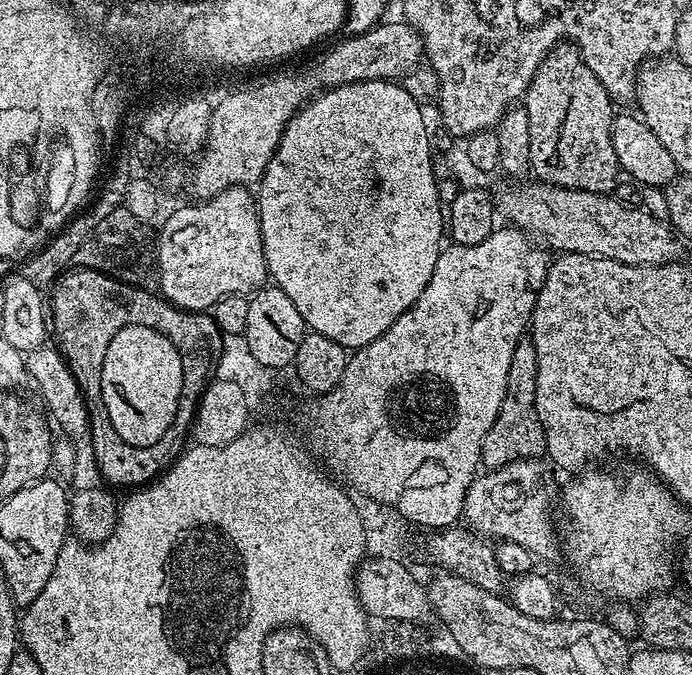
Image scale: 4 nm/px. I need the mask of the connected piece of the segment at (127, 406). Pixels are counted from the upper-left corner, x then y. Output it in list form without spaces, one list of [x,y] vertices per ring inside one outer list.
[[[126,326],[114,334],[110,347],[106,349],[106,359],[102,362],[102,398],[106,406],[106,414],[110,414],[110,426],[118,430],[118,438],[132,448],[145,448],[162,434],[172,431],[174,414],[180,409],[182,399],[182,358],[176,349],[176,343],[158,330],[147,326]]]

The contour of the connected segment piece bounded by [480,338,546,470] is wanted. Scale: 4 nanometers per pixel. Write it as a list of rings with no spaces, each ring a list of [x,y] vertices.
[[[525,338],[518,342],[514,350],[514,358],[510,358],[510,374],[506,378],[506,398],[502,398],[502,406],[498,410],[498,418],[494,418],[494,426],[486,434],[480,451],[480,463],[485,469],[496,469],[506,466],[508,463],[519,460],[535,461],[545,455],[544,431],[542,422],[538,422],[538,410],[536,409],[536,379],[538,378],[538,354],[534,350],[531,339]]]

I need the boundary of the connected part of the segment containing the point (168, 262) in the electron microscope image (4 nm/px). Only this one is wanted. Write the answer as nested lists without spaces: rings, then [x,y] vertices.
[[[244,186],[228,188],[222,194],[218,194],[215,203],[208,204],[207,208],[182,211],[172,217],[167,231],[164,232],[160,247],[161,267],[158,269],[158,292],[165,300],[179,308],[188,308],[191,312],[202,312],[211,309],[220,296],[229,296],[235,292],[251,293],[269,279],[262,246],[260,214],[256,211],[256,196],[248,192],[251,191]]]

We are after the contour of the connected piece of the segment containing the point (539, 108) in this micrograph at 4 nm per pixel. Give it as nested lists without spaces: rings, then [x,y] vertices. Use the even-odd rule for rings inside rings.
[[[561,42],[548,51],[524,93],[522,107],[530,118],[530,162],[537,181],[557,184],[559,188],[615,193],[622,169],[618,154],[614,154],[612,141],[614,101],[602,86],[602,82],[598,82],[594,70],[590,70],[590,66],[584,61],[584,55],[575,44]]]

